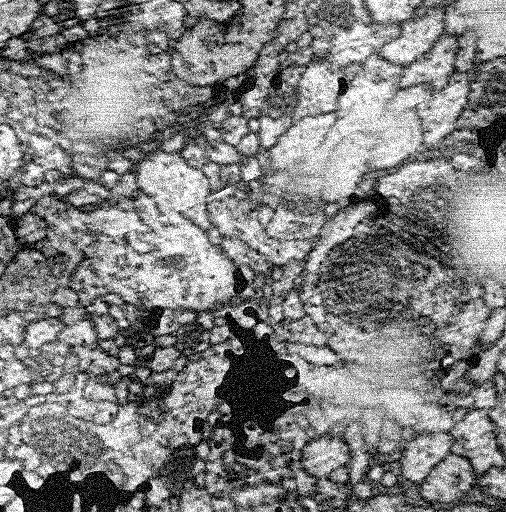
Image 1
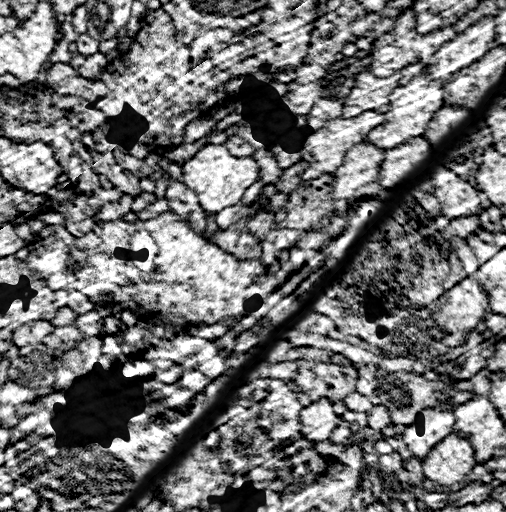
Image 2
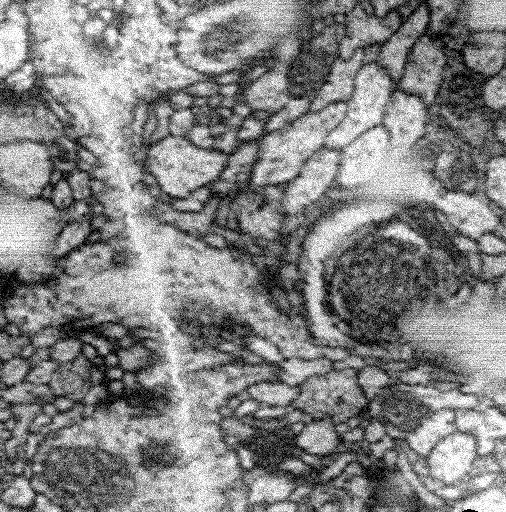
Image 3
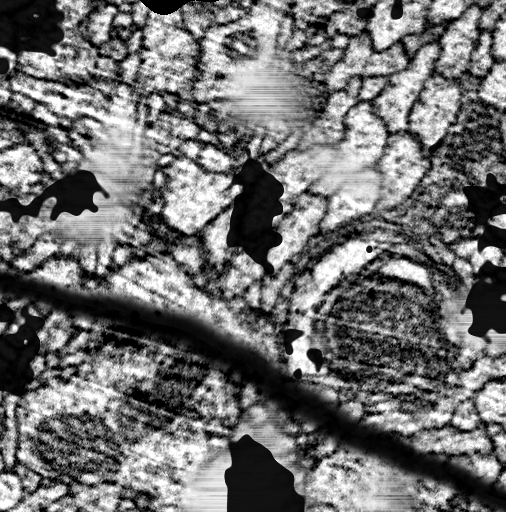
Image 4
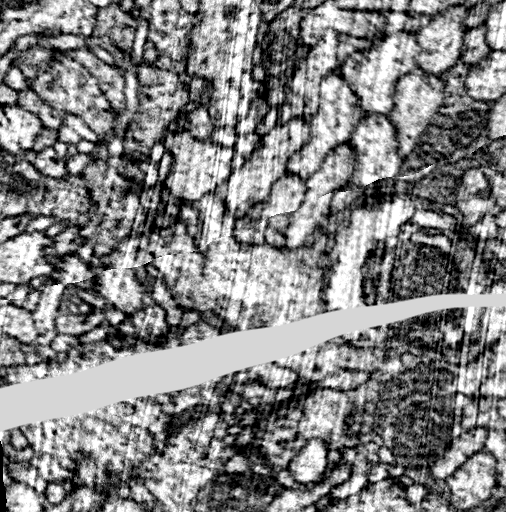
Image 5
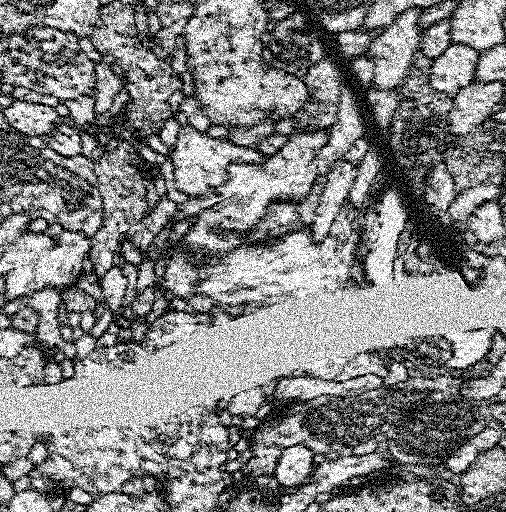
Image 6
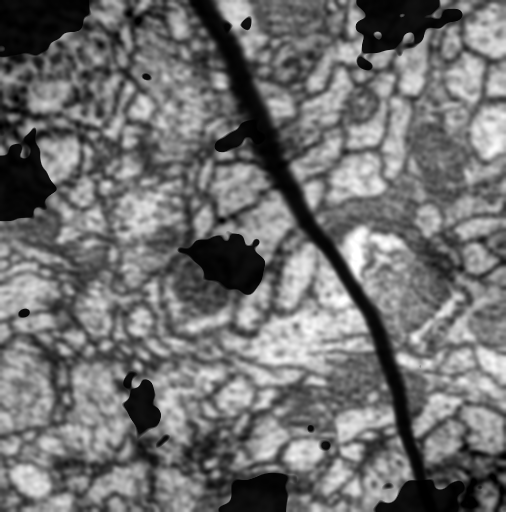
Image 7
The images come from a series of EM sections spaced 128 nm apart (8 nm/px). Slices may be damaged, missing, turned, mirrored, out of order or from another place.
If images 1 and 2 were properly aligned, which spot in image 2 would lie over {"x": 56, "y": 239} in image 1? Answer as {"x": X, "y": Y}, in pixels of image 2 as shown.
{"x": 102, "y": 237}

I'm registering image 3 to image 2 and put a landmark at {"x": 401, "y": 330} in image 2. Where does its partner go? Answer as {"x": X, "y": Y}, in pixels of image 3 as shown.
{"x": 399, "y": 349}

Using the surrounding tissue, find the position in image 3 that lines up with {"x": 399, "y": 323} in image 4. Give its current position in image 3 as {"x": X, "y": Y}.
{"x": 410, "y": 290}

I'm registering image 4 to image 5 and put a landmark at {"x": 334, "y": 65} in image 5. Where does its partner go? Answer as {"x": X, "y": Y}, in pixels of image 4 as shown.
{"x": 355, "y": 111}

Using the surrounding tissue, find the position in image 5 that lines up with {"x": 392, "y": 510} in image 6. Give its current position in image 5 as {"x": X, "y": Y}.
{"x": 393, "y": 511}

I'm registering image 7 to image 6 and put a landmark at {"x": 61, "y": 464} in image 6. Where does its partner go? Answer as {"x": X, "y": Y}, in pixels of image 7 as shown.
{"x": 56, "y": 441}

